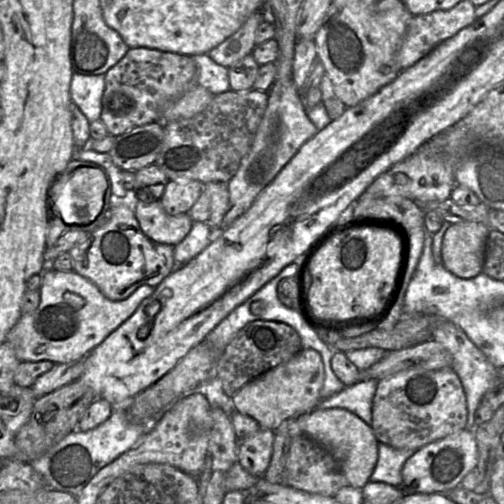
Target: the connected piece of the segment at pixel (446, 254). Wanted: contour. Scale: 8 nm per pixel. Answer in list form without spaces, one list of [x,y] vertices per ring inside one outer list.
[[[478,222],[452,223],[441,246],[443,266],[455,276],[470,279],[482,272],[490,228]]]

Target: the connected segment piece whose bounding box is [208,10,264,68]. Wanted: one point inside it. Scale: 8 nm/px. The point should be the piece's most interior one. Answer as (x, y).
(242, 43)

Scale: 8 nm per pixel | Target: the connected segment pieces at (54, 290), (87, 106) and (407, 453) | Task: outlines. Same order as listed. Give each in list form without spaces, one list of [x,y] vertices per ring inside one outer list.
[[[47,267],[41,274],[40,304],[38,308],[28,314],[21,314],[20,319],[6,336],[7,343],[15,350],[20,362],[51,361],[64,364],[84,359],[93,349],[99,346],[111,333],[125,322],[139,307],[141,302],[151,296],[155,290],[152,286],[138,287],[128,298],[112,301],[105,297],[99,288],[90,280],[75,271],[57,271]]]
[[[74,73],[70,83],[72,102],[89,122],[100,119],[105,75],[82,75]]]
[[[378,443],[378,458],[368,482],[383,482],[402,487],[402,468],[416,450],[397,449]]]

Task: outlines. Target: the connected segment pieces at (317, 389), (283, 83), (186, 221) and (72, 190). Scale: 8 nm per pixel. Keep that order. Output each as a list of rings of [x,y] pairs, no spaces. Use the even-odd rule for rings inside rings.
[[[302,349],[289,361],[282,363],[243,386],[232,398],[234,411],[255,419],[261,428],[275,431],[280,424],[316,409],[321,401],[324,365],[318,351]]]
[[[275,78],[268,91],[268,104],[256,130],[249,152],[242,158],[236,174],[227,182],[229,207],[222,221],[222,229],[244,214],[258,195],[281,169],[311,139],[318,129],[306,114],[305,106],[293,78]]]
[[[132,200],[132,211],[142,232],[149,239],[171,246],[187,236],[194,222],[188,213],[175,216],[167,214],[159,200]]]
[[[77,168],[60,189],[55,205],[65,224],[87,225],[100,215],[107,188],[107,175],[101,168]]]

